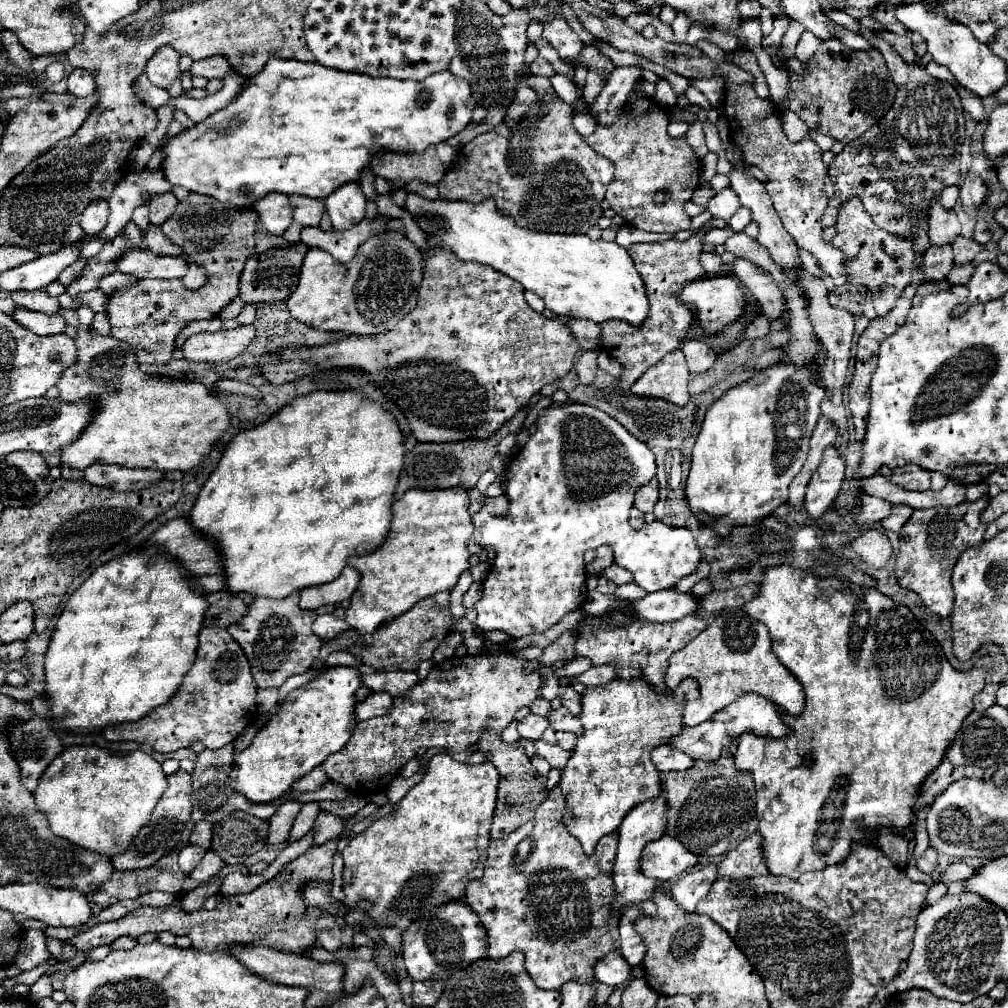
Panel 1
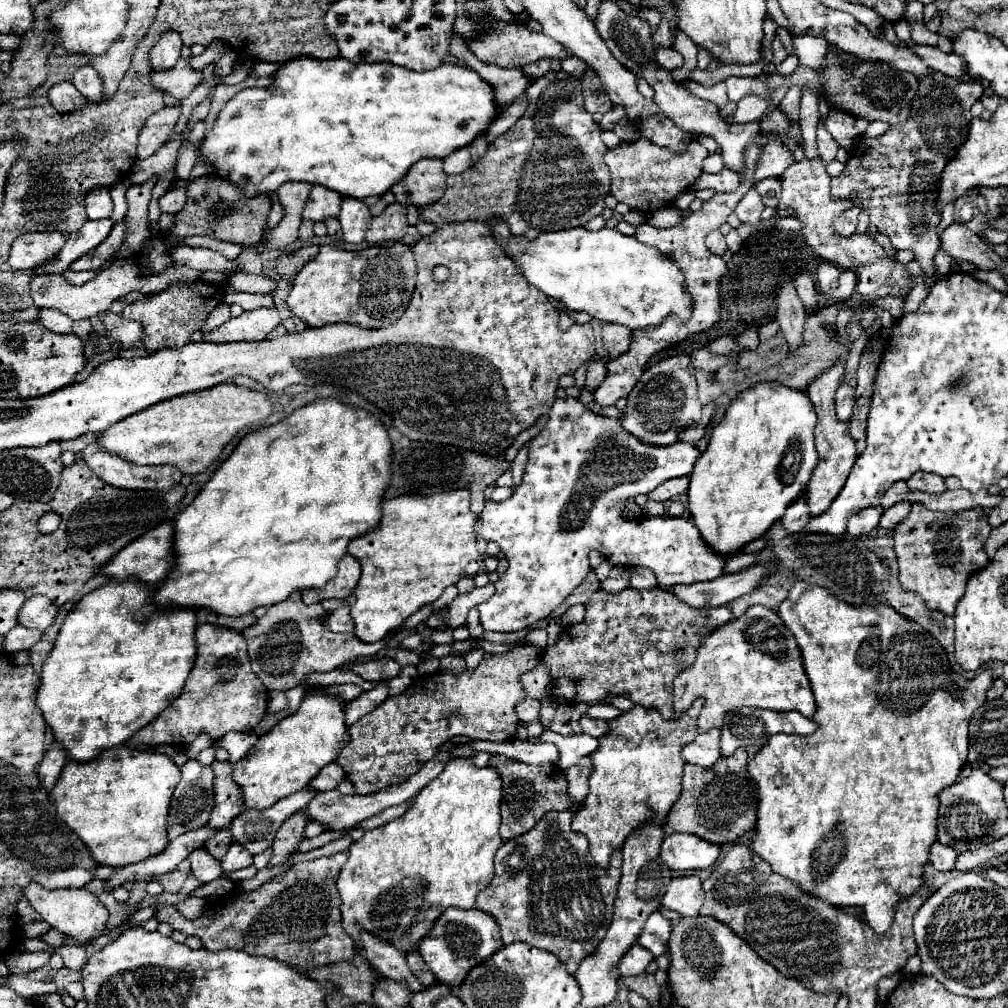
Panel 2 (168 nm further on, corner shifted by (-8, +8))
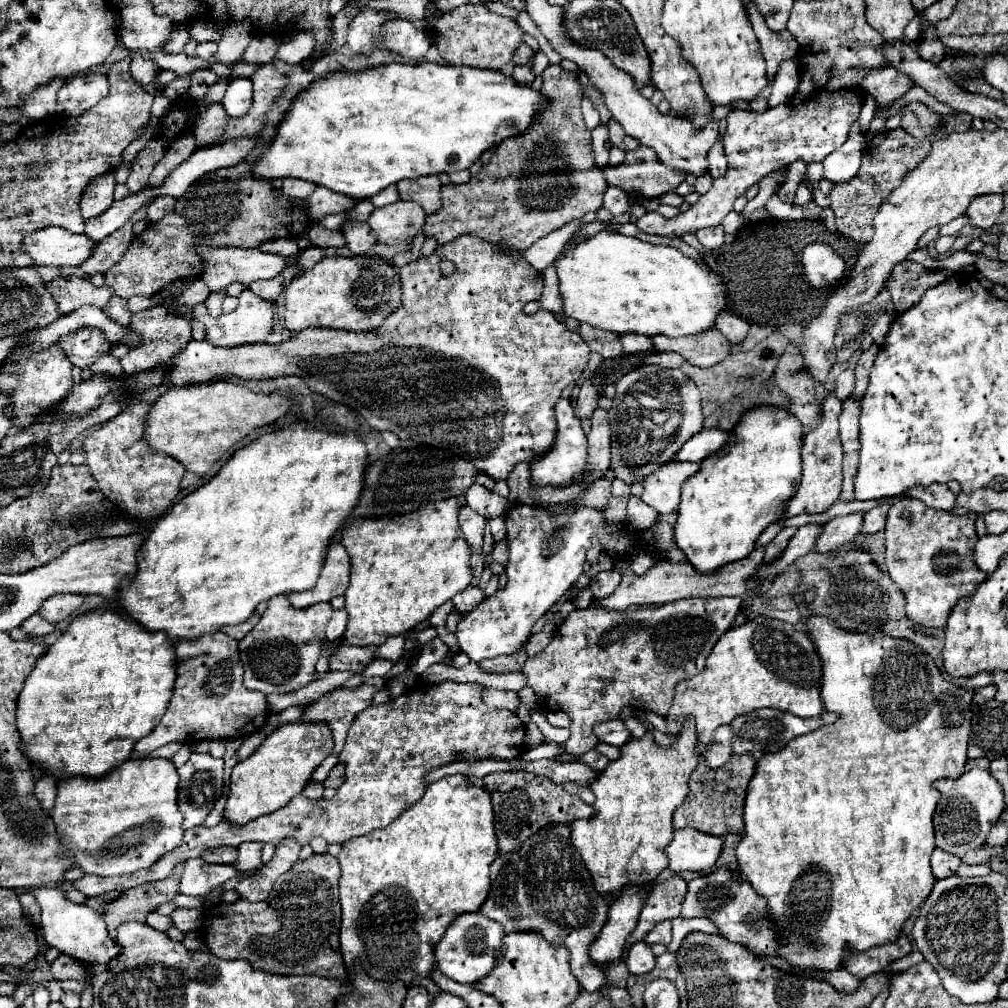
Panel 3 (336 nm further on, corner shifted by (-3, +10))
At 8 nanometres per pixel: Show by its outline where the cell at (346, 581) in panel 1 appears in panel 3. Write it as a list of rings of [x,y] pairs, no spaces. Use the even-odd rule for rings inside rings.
[[[331,543],[327,549],[325,565],[321,569],[317,585],[311,591],[289,593],[287,595],[289,603],[295,609],[303,609],[303,607],[311,607],[315,603],[331,601],[333,597],[343,595],[349,585],[349,569],[351,569],[351,563],[345,547],[339,543]]]

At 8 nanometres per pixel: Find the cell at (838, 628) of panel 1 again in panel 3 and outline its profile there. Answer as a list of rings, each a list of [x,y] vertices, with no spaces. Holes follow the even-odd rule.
[[[809,617],[809,619],[807,619],[807,627],[809,627],[807,633],[809,633],[811,641],[815,643],[817,653],[819,653],[819,657],[821,657],[821,661],[823,661],[823,687],[821,687],[823,705],[825,705],[827,711],[839,713],[841,717],[839,717],[833,725],[827,725],[827,727],[821,727],[821,729],[817,729],[817,731],[813,731],[813,733],[807,733],[807,735],[803,735],[803,737],[797,737],[795,741],[791,741],[791,743],[789,743],[787,747],[783,747],[781,751],[777,751],[777,753],[767,753],[767,755],[763,755],[763,757],[759,759],[759,767],[757,767],[757,771],[755,771],[751,783],[749,783],[747,797],[745,797],[745,835],[743,835],[741,843],[737,845],[737,865],[739,865],[739,877],[741,877],[743,881],[747,881],[759,895],[763,895],[763,897],[767,899],[767,911],[769,911],[771,921],[775,923],[777,937],[779,937],[779,951],[777,951],[777,957],[783,959],[783,963],[787,965],[787,967],[779,967],[779,969],[785,971],[785,973],[801,975],[801,977],[815,977],[815,979],[821,979],[821,977],[817,977],[817,971],[835,971],[835,969],[839,969],[841,963],[843,963],[845,953],[849,953],[849,951],[859,951],[859,953],[861,953],[861,951],[871,949],[873,945],[885,945],[885,943],[895,941],[895,939],[901,935],[903,923],[905,923],[905,921],[911,917],[911,913],[929,897],[929,893],[931,893],[931,889],[933,889],[933,885],[935,885],[935,877],[933,877],[931,867],[929,867],[929,857],[931,857],[931,853],[933,853],[933,849],[935,849],[935,837],[933,837],[933,811],[935,811],[935,805],[937,805],[939,797],[941,797],[941,793],[933,789],[933,783],[935,783],[937,779],[945,779],[945,777],[951,779],[951,777],[963,775],[963,767],[965,767],[965,763],[967,763],[967,739],[969,739],[971,715],[973,715],[973,713],[971,713],[971,697],[973,697],[973,693],[971,693],[971,691],[965,691],[965,689],[959,689],[959,687],[953,685],[953,683],[947,683],[947,681],[941,677],[939,669],[935,667],[933,659],[931,659],[927,653],[923,653],[919,647],[915,647],[911,641],[907,641],[907,639],[891,639],[891,637],[883,637],[881,633],[875,633],[875,637],[861,635],[861,633],[849,633],[849,631],[843,631],[843,629],[839,629],[837,625],[833,625],[833,621],[827,619],[827,617]]]

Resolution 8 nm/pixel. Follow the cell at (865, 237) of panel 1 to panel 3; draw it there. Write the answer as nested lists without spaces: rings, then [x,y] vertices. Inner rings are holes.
[[[883,313],[883,315],[873,323],[869,335],[873,337],[873,343],[875,343],[875,345],[883,345],[885,337],[887,337],[887,331],[889,331],[889,327],[891,327],[891,321],[893,321],[893,315]]]

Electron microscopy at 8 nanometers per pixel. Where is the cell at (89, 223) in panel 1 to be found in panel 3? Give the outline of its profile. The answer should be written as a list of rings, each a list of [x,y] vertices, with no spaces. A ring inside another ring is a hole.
[[[105,173],[101,177],[95,177],[81,197],[81,215],[85,219],[99,217],[113,205],[113,191],[115,191],[115,177],[113,173]]]

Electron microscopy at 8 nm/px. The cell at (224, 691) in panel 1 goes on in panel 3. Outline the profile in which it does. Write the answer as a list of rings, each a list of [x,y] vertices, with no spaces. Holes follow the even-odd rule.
[[[209,633],[195,641],[179,641],[175,645],[177,679],[169,707],[161,723],[143,737],[135,751],[151,753],[171,741],[211,741],[211,739],[237,739],[249,731],[257,731],[267,721],[267,697],[259,691],[249,691],[243,685],[243,665],[239,659],[237,641],[225,633]]]

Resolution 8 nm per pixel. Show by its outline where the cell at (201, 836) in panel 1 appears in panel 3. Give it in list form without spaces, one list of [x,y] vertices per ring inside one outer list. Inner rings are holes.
[[[217,847],[217,849],[207,849],[203,853],[203,859],[207,863],[235,863],[237,859],[237,849],[235,847]]]

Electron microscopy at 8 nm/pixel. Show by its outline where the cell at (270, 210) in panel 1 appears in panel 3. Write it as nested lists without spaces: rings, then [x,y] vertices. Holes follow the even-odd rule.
[[[283,179],[283,187],[281,187],[285,195],[297,199],[307,199],[315,189],[317,185],[311,185],[309,181],[301,181],[301,179]]]

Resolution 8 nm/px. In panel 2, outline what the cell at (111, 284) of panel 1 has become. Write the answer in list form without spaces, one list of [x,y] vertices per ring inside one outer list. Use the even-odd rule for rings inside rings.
[[[128,257],[128,259],[118,259],[116,263],[112,263],[112,267],[104,269],[100,275],[96,275],[96,279],[90,279],[88,283],[76,287],[66,283],[66,279],[62,275],[34,275],[32,283],[30,283],[30,295],[36,303],[36,307],[50,307],[50,309],[58,309],[62,313],[66,313],[70,319],[78,321],[78,319],[88,319],[94,317],[102,311],[108,311],[110,303],[114,303],[118,297],[130,293],[130,291],[142,291],[142,293],[158,293],[174,283],[190,283],[190,281],[198,281],[200,273],[188,267],[168,267],[168,271],[160,271],[160,275],[140,275],[140,267],[136,267],[136,259]]]

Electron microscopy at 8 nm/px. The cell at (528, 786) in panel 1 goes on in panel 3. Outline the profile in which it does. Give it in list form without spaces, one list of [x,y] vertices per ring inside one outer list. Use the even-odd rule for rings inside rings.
[[[525,771],[515,773],[491,773],[483,779],[483,787],[491,793],[493,813],[495,813],[495,835],[501,855],[515,853],[523,841],[547,825],[571,825],[577,819],[589,819],[595,809],[583,803],[579,797],[569,795],[561,785],[555,785],[549,779],[537,781],[535,775]]]

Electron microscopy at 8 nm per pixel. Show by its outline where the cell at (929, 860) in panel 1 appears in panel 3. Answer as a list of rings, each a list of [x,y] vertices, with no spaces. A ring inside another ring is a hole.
[[[935,849],[933,855],[931,855],[931,869],[933,869],[933,875],[937,879],[945,879],[945,877],[955,875],[959,863],[961,863],[959,857],[955,857],[951,853],[945,853],[941,849]]]

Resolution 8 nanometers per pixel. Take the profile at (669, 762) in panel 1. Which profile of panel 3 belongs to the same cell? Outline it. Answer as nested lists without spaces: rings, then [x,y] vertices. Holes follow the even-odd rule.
[[[723,725],[715,731],[715,743],[711,743],[703,755],[703,759],[713,767],[721,767],[725,765],[731,755],[733,755],[733,733],[731,733],[731,727],[729,725]]]

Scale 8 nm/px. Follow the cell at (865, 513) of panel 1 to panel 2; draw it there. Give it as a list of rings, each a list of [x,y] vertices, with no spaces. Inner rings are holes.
[[[876,505],[876,507],[866,507],[864,511],[856,513],[850,517],[848,521],[848,533],[850,535],[864,535],[864,533],[870,533],[874,527],[878,527],[878,521],[884,513],[884,507]]]

